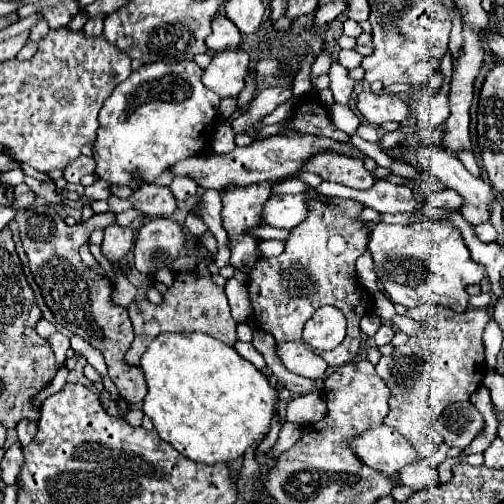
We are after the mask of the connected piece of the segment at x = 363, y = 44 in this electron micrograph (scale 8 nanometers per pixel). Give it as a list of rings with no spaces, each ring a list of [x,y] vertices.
[[[363,32],[363,34],[357,38],[355,50],[357,50],[359,54],[363,54],[363,56],[369,56],[369,54],[373,52],[373,38],[371,38],[371,34]]]

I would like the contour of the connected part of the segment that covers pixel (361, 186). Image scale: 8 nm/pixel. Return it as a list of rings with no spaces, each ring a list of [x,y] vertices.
[[[317,154],[307,162],[303,170],[319,174],[323,180],[339,182],[357,190],[369,190],[375,184],[373,174],[365,168],[363,162],[359,162],[359,158],[349,158],[341,154]]]

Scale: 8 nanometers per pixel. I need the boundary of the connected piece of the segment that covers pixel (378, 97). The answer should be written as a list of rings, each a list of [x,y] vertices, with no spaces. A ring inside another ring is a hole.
[[[361,92],[357,100],[357,108],[367,122],[377,124],[377,126],[385,122],[403,122],[411,114],[409,104],[395,94]]]

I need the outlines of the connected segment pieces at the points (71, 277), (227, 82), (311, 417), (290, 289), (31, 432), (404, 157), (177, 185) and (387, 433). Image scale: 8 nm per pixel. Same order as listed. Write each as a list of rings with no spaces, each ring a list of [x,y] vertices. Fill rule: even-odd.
[[[41,204],[35,208],[25,208],[17,212],[19,216],[19,236],[23,248],[29,256],[31,272],[39,284],[47,306],[55,314],[55,320],[67,326],[73,334],[85,338],[93,348],[101,350],[109,370],[109,378],[117,386],[117,392],[129,402],[141,402],[147,394],[147,384],[141,366],[131,366],[125,362],[125,354],[133,342],[133,324],[127,308],[113,304],[113,284],[93,272],[79,256],[79,248],[89,240],[95,228],[105,228],[115,224],[115,212],[95,214],[79,226],[67,226],[65,220],[53,212],[51,204]]]
[[[227,50],[213,56],[211,64],[203,70],[203,84],[219,94],[219,98],[237,98],[245,88],[245,76],[249,70],[249,56],[243,50]]]
[[[311,392],[301,398],[293,398],[289,402],[287,420],[299,426],[307,426],[307,424],[315,424],[317,420],[321,420],[325,412],[327,412],[327,404],[325,404],[323,394]]]
[[[309,188],[307,194],[309,198],[309,212],[307,218],[289,232],[289,238],[285,240],[285,250],[281,256],[277,258],[259,258],[255,262],[255,266],[249,272],[249,298],[253,304],[253,316],[257,326],[271,334],[275,338],[275,342],[303,342],[303,326],[305,322],[315,314],[317,308],[321,306],[337,306],[343,312],[347,320],[346,337],[333,350],[327,352],[319,352],[331,366],[343,366],[347,362],[353,362],[359,348],[361,348],[361,328],[359,322],[361,318],[371,312],[373,304],[371,304],[371,294],[361,286],[359,278],[357,278],[357,268],[355,262],[361,254],[367,252],[367,222],[359,220],[359,214],[363,212],[365,204],[357,202],[357,200],[339,200],[339,198],[327,198],[323,194],[319,194],[317,190]]]
[[[21,420],[21,422],[17,424],[19,442],[21,442],[23,446],[27,446],[27,444],[29,444],[29,442],[35,438],[37,428],[39,428],[39,422],[35,422],[35,420]]]
[[[415,144],[415,146],[393,146],[389,150],[385,150],[387,156],[391,156],[393,160],[399,160],[399,162],[405,162],[405,164],[411,164],[419,170],[425,170],[425,172],[431,172],[435,174],[441,184],[445,184],[445,188],[451,188],[455,190],[457,194],[461,194],[463,198],[463,206],[461,206],[461,216],[469,222],[469,224],[481,224],[481,222],[487,222],[489,220],[489,210],[491,210],[491,204],[495,200],[495,190],[481,178],[475,178],[471,176],[465,166],[459,162],[457,156],[451,156],[451,152],[443,150],[443,148],[437,148],[437,146],[427,146],[427,144]]]
[[[175,176],[169,188],[171,188],[171,192],[173,192],[173,196],[177,200],[193,198],[199,192],[199,184],[193,178],[189,178],[189,176]]]
[[[387,424],[355,438],[351,448],[355,448],[355,454],[359,454],[365,464],[371,464],[371,468],[379,468],[387,474],[395,474],[403,466],[421,462],[415,446],[399,430]]]

